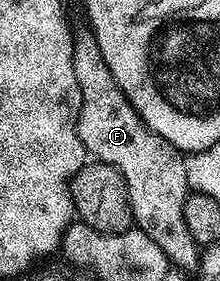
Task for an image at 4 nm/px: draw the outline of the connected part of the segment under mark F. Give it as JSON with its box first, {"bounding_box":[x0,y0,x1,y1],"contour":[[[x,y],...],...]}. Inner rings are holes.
{"bounding_box":[73,36,190,242],"contour":[[[88,36],[74,43],[73,71],[81,90],[76,132],[85,146],[86,155],[96,161],[111,164],[123,176],[129,189],[129,203],[133,209],[136,229],[149,226],[157,234],[157,226],[165,230],[161,242],[173,242],[169,234],[177,234],[185,223],[185,201],[190,193],[185,167],[186,155],[163,136],[152,134],[139,120],[133,105],[119,88],[115,76],[107,68],[99,52],[99,44]]]}

